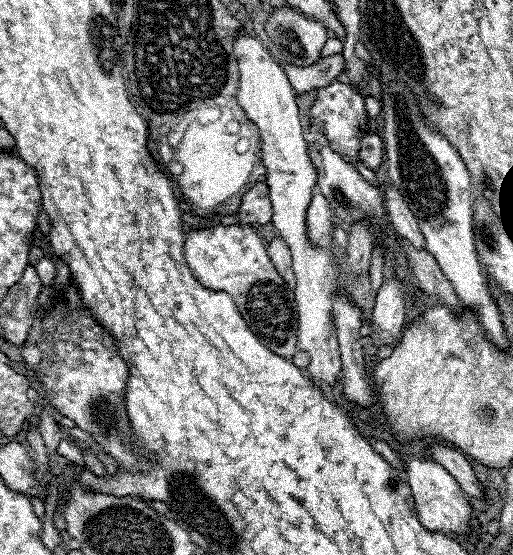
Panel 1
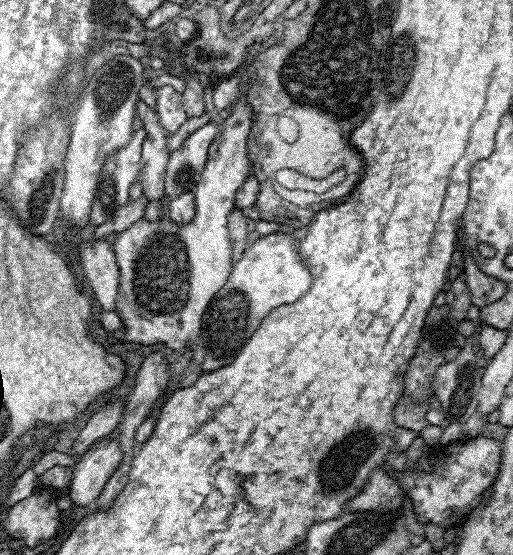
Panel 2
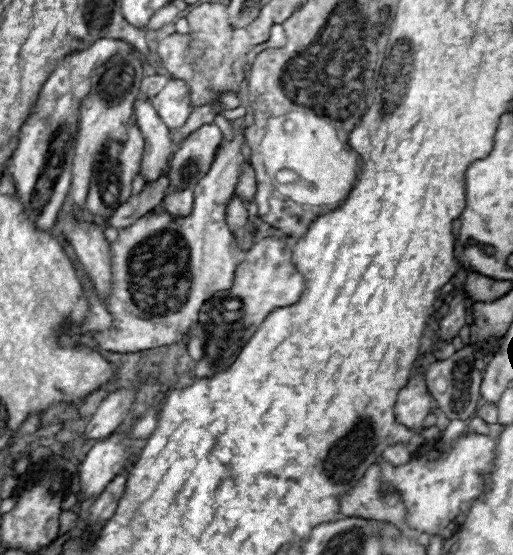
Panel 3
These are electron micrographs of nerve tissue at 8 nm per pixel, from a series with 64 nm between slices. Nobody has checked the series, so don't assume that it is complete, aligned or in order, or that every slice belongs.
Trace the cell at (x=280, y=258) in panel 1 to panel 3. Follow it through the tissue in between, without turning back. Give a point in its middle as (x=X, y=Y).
(x=237, y=217)

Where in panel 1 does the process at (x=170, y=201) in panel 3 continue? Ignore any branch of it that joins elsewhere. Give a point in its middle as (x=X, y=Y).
(x=318, y=217)

